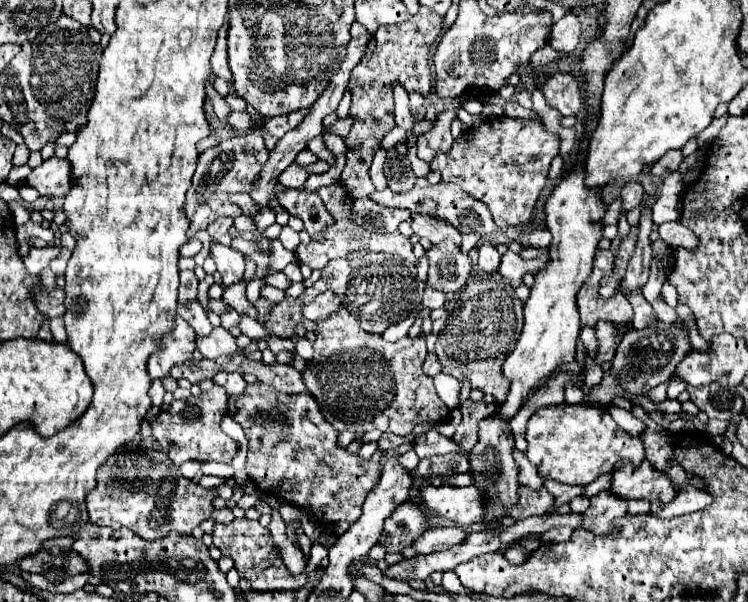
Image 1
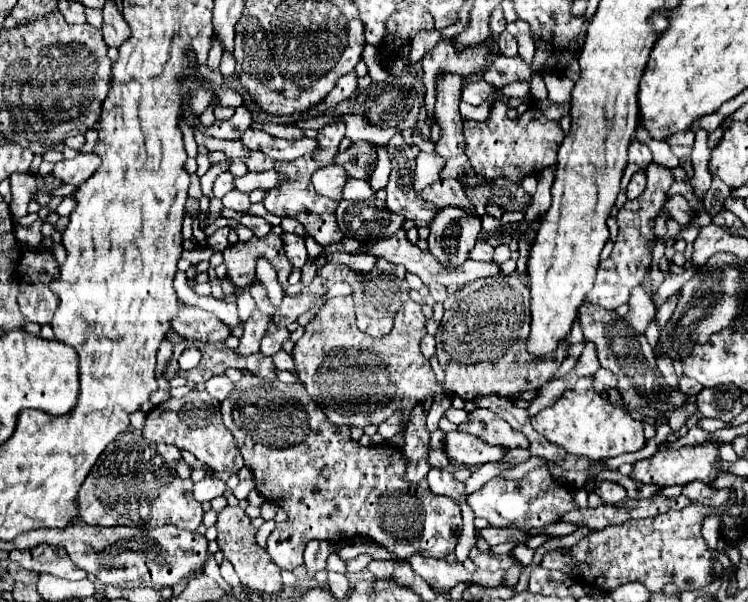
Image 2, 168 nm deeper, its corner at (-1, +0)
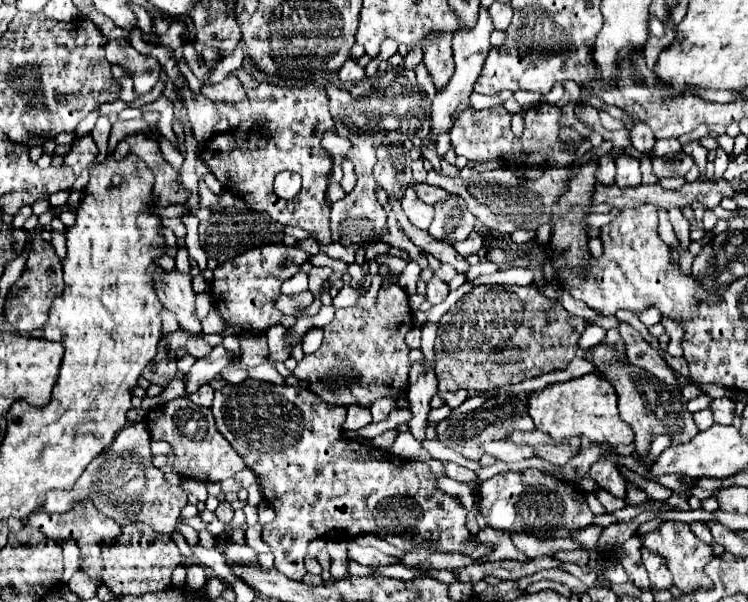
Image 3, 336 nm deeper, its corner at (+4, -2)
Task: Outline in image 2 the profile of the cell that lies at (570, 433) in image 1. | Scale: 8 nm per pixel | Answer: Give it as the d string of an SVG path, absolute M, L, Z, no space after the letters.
M580 378L572 390L566 390L562 398L550 406L540 410L532 418L532 426L536 432L546 436L550 442L560 444L570 454L586 456L592 460L602 460L608 456L620 456L624 452L636 452L644 448L644 426L634 420L622 408L610 404L602 392L594 388L594 378Z

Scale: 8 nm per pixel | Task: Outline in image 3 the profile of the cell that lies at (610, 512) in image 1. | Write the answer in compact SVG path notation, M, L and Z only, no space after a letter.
M605 458L597 460L591 470L589 476L593 476L593 480L597 480L597 484L601 484L603 490L607 490L609 494L617 496L617 498L625 498L627 492L627 482L621 476L621 472L617 470L617 466Z

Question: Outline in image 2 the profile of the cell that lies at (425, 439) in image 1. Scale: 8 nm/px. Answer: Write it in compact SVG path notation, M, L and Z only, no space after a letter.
M448 432L446 434L446 452L450 456L450 460L462 464L462 466L482 466L486 462L496 462L502 460L504 454L508 452L504 446L490 446L484 440L472 436L472 434L464 434L464 432Z

